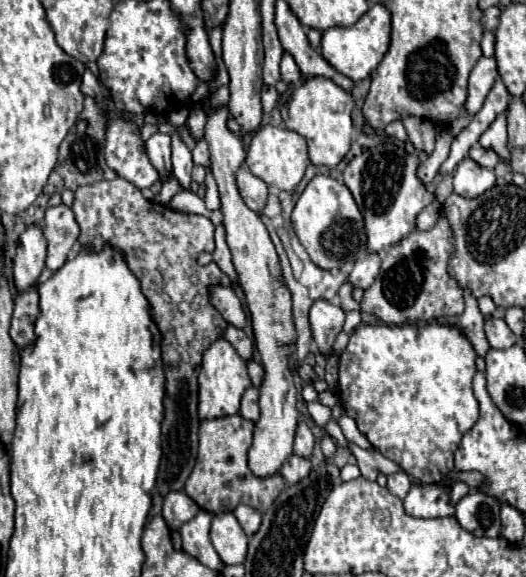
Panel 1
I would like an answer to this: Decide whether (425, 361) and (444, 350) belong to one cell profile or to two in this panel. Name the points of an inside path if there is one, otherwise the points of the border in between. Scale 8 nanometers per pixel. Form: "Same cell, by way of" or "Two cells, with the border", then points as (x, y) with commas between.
Same cell, by way of (435, 361)

